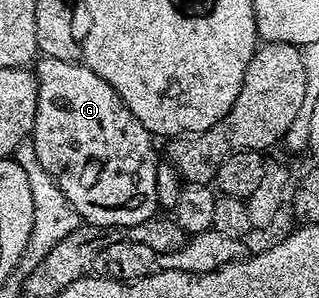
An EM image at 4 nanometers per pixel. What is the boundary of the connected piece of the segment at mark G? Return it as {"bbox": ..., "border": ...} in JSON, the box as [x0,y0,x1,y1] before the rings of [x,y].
{"bbox":[30,56,158,228],"border":[[[49,56],[35,61],[34,75],[38,86],[38,110],[32,127],[30,143],[34,146],[34,150],[38,150],[38,162],[42,162],[42,170],[46,170],[46,174],[50,174],[50,178],[54,178],[54,182],[60,187],[62,194],[66,194],[66,198],[70,198],[70,206],[74,206],[74,210],[78,210],[81,221],[93,228],[125,228],[126,226],[138,226],[142,222],[153,219],[158,212],[158,189],[154,186],[154,178],[158,174],[157,141],[152,133],[146,130],[146,126],[142,126],[142,122],[138,122],[138,118],[134,118],[134,114],[130,112],[126,102],[122,102],[122,98],[118,98],[116,88],[110,86],[110,82],[102,82],[102,78],[98,78],[98,74],[94,74],[94,70],[87,68],[83,62],[62,62],[58,58]]]}

